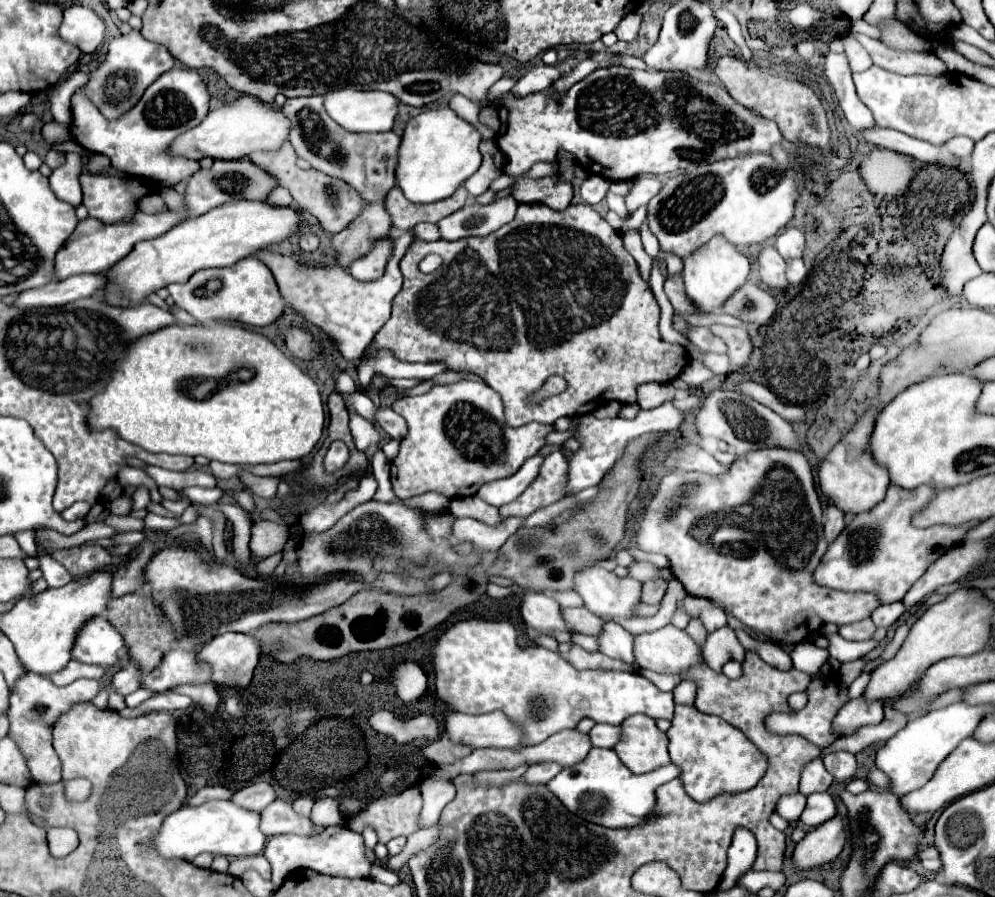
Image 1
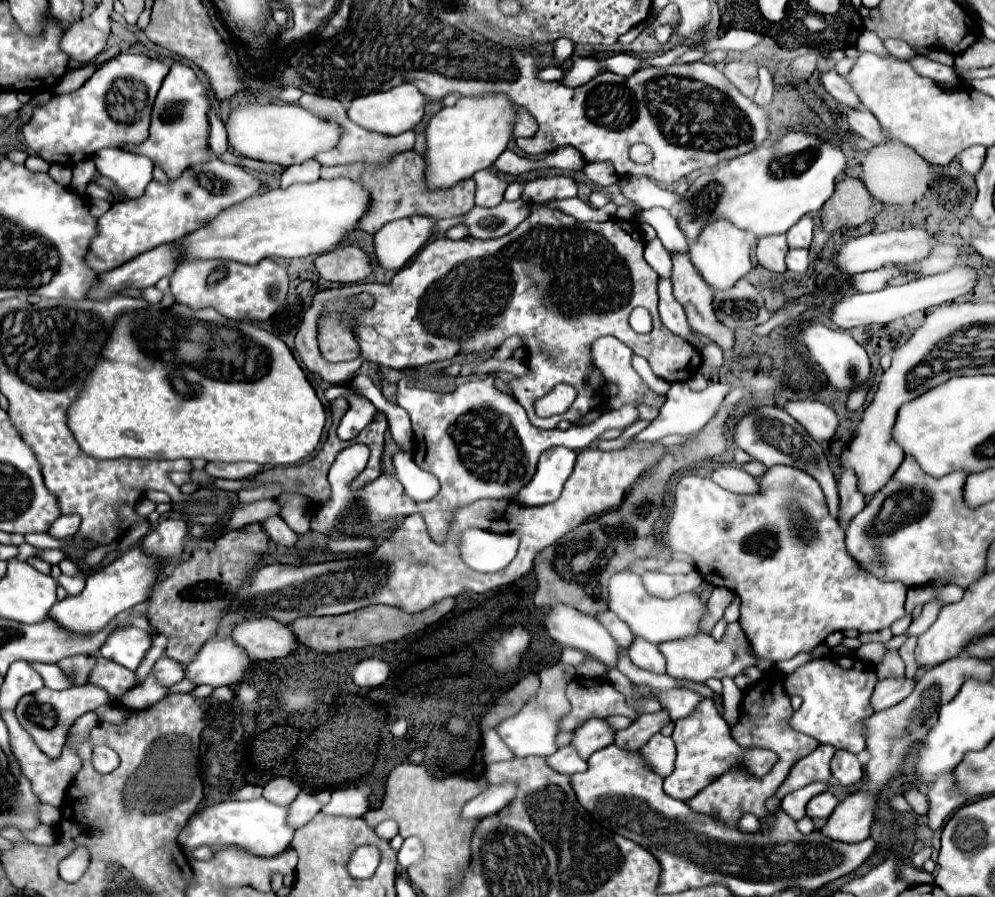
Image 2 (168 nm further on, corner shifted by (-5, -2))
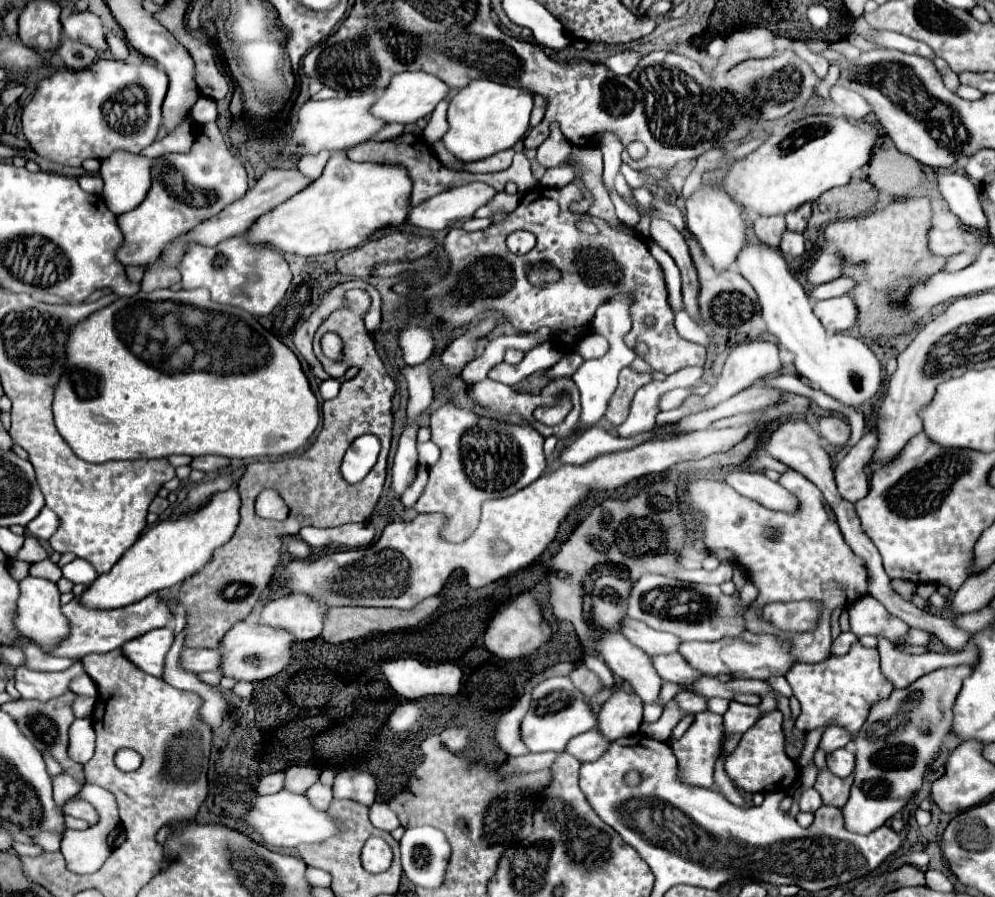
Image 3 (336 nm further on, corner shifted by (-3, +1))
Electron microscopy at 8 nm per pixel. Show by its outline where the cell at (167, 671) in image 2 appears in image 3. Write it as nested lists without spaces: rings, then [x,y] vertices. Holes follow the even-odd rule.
[[[187,649],[181,655],[181,665],[189,671],[203,673],[203,671],[215,671],[219,669],[223,661],[223,653],[219,649]]]

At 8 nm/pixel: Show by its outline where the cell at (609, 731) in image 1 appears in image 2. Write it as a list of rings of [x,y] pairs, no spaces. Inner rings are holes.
[[[661,710],[657,714],[641,714],[629,728],[615,732],[615,746],[635,752],[645,744],[645,740],[657,734],[665,722],[669,722],[667,710]]]

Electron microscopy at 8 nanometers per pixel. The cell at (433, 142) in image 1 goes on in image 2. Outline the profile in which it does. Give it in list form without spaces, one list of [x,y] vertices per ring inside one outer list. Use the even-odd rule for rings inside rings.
[[[461,96],[455,106],[441,108],[425,128],[425,182],[429,190],[449,190],[475,172],[493,166],[511,140],[517,108],[507,96]]]

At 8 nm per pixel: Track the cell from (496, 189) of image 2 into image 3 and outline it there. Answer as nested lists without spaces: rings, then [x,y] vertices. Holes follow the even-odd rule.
[[[467,183],[463,187],[439,193],[411,209],[407,223],[439,231],[449,227],[453,221],[471,219],[473,213],[493,199],[497,191],[487,183]]]

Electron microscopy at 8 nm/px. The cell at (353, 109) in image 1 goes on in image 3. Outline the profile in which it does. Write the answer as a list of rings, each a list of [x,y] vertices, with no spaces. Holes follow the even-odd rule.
[[[405,71],[405,73],[399,73],[391,79],[389,87],[381,93],[379,101],[373,105],[373,115],[387,121],[387,123],[415,123],[417,119],[421,117],[427,117],[433,113],[435,105],[439,101],[443,101],[449,93],[449,85],[439,81],[439,77],[435,75],[429,75],[429,73],[423,73],[423,71]]]

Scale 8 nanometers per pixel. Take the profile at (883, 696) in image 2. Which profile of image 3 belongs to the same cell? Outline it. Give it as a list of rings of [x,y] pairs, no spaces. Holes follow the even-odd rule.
[[[879,637],[879,653],[881,653],[881,671],[887,679],[893,681],[895,689],[907,687],[919,677],[951,665],[973,665],[977,661],[977,651],[967,647],[963,651],[947,651],[947,653],[925,653],[911,655],[895,649],[887,639]]]

